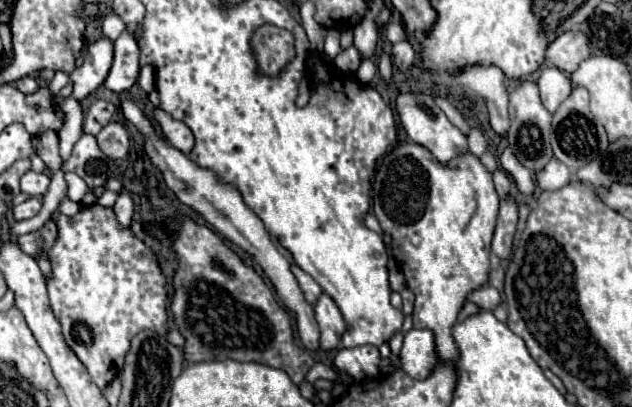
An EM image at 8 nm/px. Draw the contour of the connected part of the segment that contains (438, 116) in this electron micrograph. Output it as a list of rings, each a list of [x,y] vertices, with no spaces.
[[[403,93],[397,97],[397,115],[401,121],[403,131],[407,133],[407,137],[417,143],[423,145],[425,149],[431,151],[431,155],[439,161],[439,163],[449,163],[451,159],[469,153],[467,149],[467,137],[461,135],[461,131],[449,123],[449,119],[445,117],[445,113],[435,105],[435,101],[429,95],[423,93]]]

